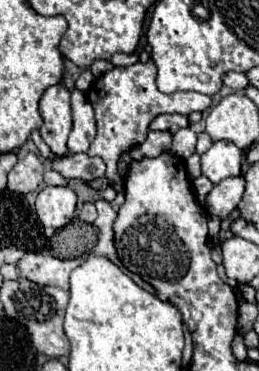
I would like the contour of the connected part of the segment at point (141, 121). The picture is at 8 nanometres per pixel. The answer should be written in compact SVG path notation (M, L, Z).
M149 57L147 63L133 63L129 67L113 67L109 73L99 77L91 91L87 91L89 101L93 103L95 115L97 115L97 137L91 143L89 155L99 155L107 165L107 179L109 183L119 181L117 173L117 161L121 153L125 151L125 145L143 143L149 133L149 123L161 115L161 113L179 113L189 115L193 111L205 111L211 107L211 97L195 91L183 91L183 93L171 93L165 95L155 85L157 79L157 67L153 65L153 59Z

